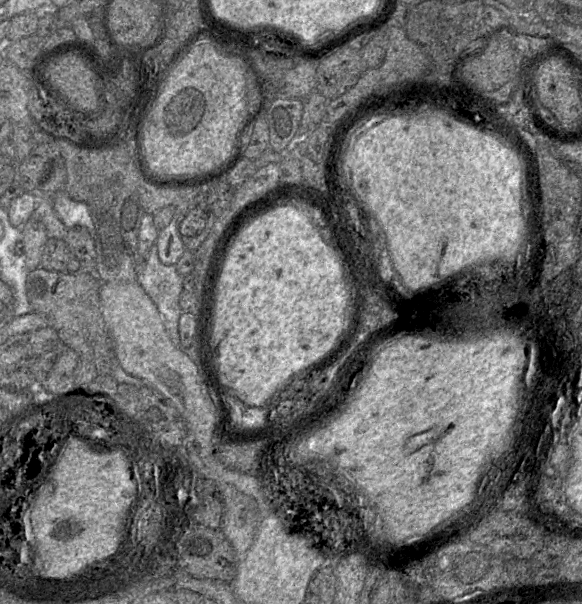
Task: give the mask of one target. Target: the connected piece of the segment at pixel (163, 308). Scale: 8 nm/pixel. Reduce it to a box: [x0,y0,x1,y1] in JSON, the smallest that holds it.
[137,244,183,348]

